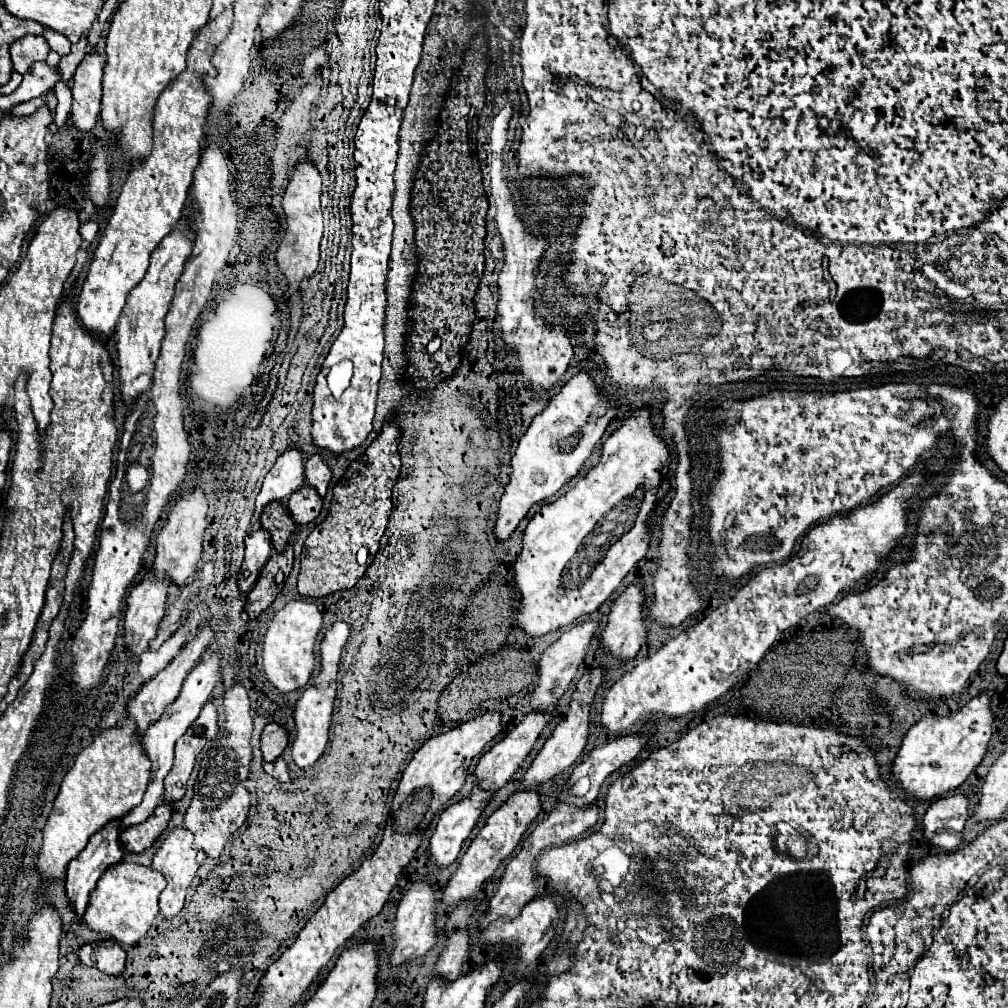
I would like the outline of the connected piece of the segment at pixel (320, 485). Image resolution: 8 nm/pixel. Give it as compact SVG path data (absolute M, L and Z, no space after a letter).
M314 454L314 456L310 456L306 460L306 464L304 464L304 478L306 478L306 484L312 486L324 498L326 488L328 488L328 482L332 478L332 472L322 462L322 456L320 454Z

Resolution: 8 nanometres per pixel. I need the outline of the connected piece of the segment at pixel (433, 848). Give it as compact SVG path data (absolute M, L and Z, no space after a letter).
M474 782L472 794L468 798L448 806L440 814L438 826L436 826L436 830L430 838L430 846L428 846L430 864L434 864L438 868L446 868L458 858L464 840L470 836L480 814L492 802L494 794L496 794L496 790L484 790L478 782Z

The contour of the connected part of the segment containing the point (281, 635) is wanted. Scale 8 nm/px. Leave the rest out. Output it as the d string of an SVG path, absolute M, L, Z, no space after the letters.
M292 600L272 618L264 636L264 672L270 684L280 692L304 688L314 670L314 644L322 626L322 614L314 602Z

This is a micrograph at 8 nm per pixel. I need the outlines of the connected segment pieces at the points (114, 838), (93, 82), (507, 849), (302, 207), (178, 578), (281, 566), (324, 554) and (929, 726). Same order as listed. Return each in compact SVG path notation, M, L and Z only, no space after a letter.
M110 822L106 828L94 834L78 858L68 864L66 892L78 916L84 914L88 906L88 894L94 890L98 878L108 866L120 862L122 854L124 850L118 842L118 822Z
M92 50L80 62L72 78L72 108L68 114L68 124L72 124L76 130L88 132L98 120L102 100L102 70L104 58Z
M522 790L516 792L508 798L506 804L502 804L486 822L486 826L478 832L478 836L472 840L470 848L466 850L466 854L460 860L458 870L454 872L454 876L450 878L448 886L444 888L444 900L442 904L446 906L456 906L458 902L462 902L464 898L476 896L482 888L482 884L496 872L496 868L516 850L516 846L520 844L520 840L524 838L528 826L532 820L536 820L536 816L540 814L542 806L540 806L540 794L536 790Z
M300 158L296 162L296 168L292 172L292 178L288 180L284 198L282 198L282 208L286 212L286 234L278 246L276 260L280 270L288 278L288 286L292 290L300 288L300 282L306 276L312 276L318 266L318 256L320 256L320 240L324 232L324 222L322 222L322 210L320 210L320 174L316 166L308 158Z
M196 488L188 494L182 494L180 500L172 506L172 510L168 512L166 524L156 538L154 572L158 574L158 578L170 578L176 586L182 586L186 582L186 578L196 572L198 560L202 556L204 530L208 528L206 512L208 512L208 502L200 488Z
M290 542L284 552L276 554L268 560L268 564L262 568L262 572L258 576L258 582L248 592L248 602L244 606L244 612L248 614L250 620L258 618L260 612L264 612L274 602L274 598L280 590L280 584L282 584L280 580L288 578L292 564L294 564L294 558L292 558L292 542Z
M392 418L380 432L380 436L370 444L370 448L358 460L348 466L340 482L334 486L334 498L328 512L328 518L320 522L310 536L306 538L306 556L298 576L298 592L300 596L322 598L334 594L338 590L350 590L366 572L368 566L360 566L356 562L356 552L360 546L370 548L368 564L372 562L372 554L379 550L380 540L388 516L392 512L392 486L400 474L400 456L398 456L400 428L396 418Z
M994 692L976 696L956 714L924 716L922 720L918 720L904 736L902 748L892 766L892 780L896 780L902 788L912 792L920 800L932 800L958 788L986 756L994 730L990 704L992 696Z

